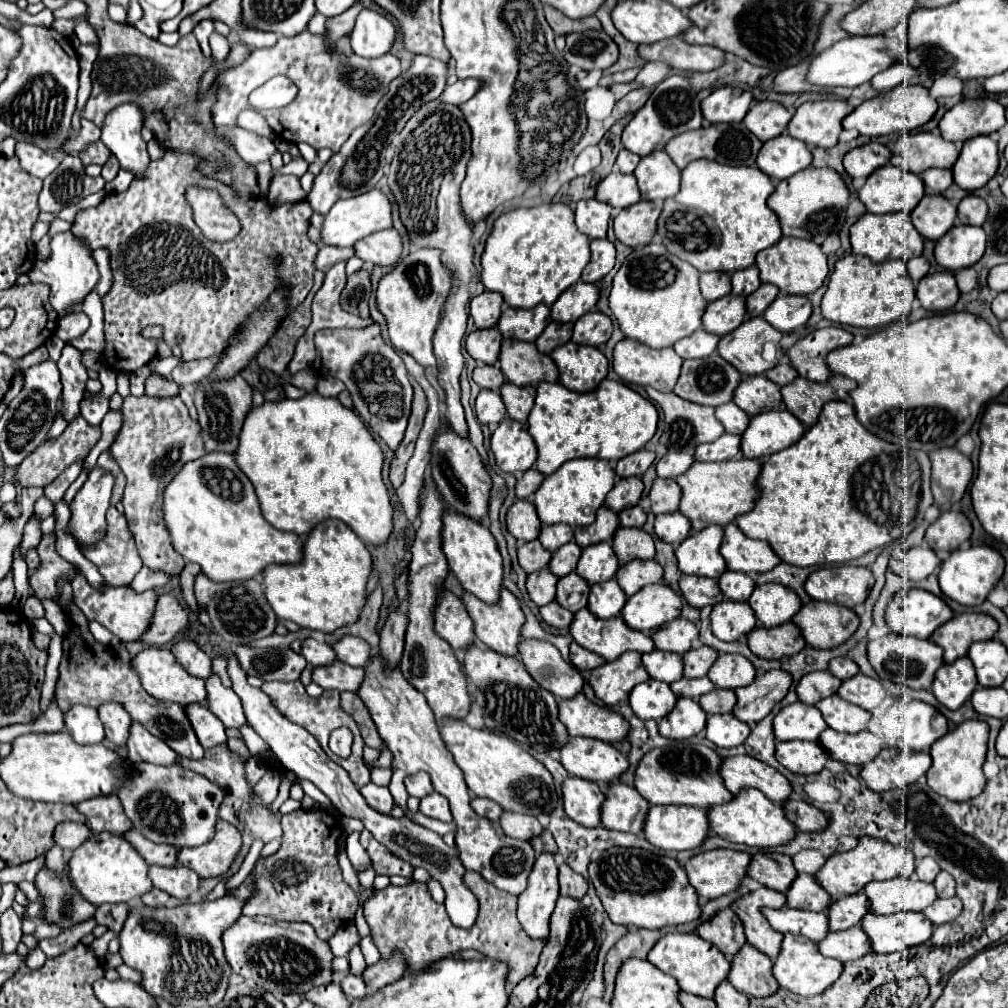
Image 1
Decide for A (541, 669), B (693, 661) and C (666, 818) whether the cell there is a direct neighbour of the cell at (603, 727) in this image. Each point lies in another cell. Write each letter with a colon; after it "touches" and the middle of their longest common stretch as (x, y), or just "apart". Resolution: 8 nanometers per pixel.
A: touches (568, 697)
B: apart
C: apart

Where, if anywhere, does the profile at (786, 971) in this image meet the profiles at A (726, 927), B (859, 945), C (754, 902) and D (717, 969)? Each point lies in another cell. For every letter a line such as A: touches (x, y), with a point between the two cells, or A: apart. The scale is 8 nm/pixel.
A: apart
B: touches (827, 956)
C: touches (779, 947)
D: apart

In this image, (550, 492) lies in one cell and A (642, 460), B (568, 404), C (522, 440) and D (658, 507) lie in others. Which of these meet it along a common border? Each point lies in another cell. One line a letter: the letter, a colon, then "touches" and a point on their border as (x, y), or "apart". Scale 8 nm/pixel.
A: touches (614, 471)
B: touches (578, 458)
C: apart
D: apart

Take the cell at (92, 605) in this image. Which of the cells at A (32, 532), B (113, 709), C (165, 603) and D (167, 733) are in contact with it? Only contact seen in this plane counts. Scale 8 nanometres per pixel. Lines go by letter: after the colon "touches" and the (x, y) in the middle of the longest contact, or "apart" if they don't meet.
A: apart
B: apart
C: touches (150, 618)
D: touches (81, 611)

